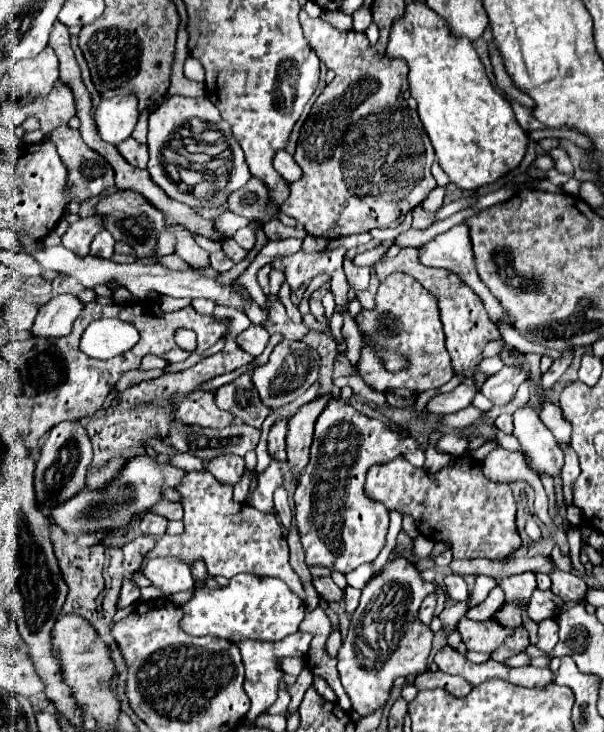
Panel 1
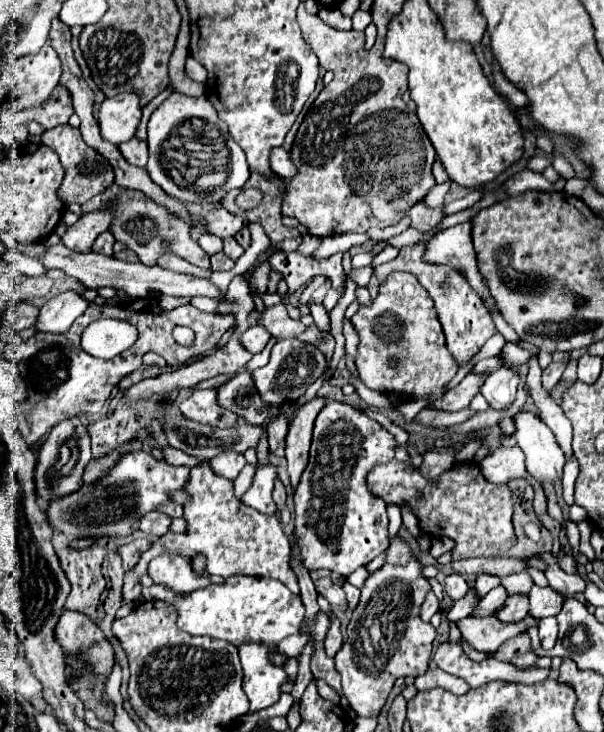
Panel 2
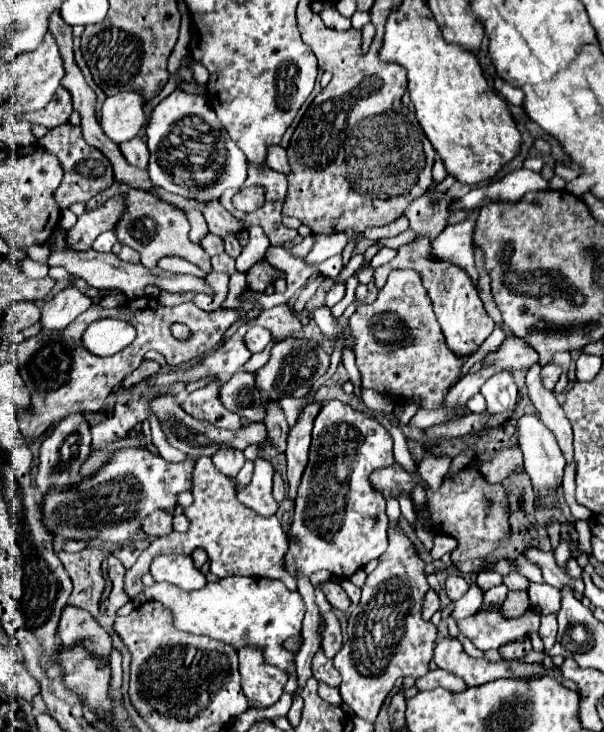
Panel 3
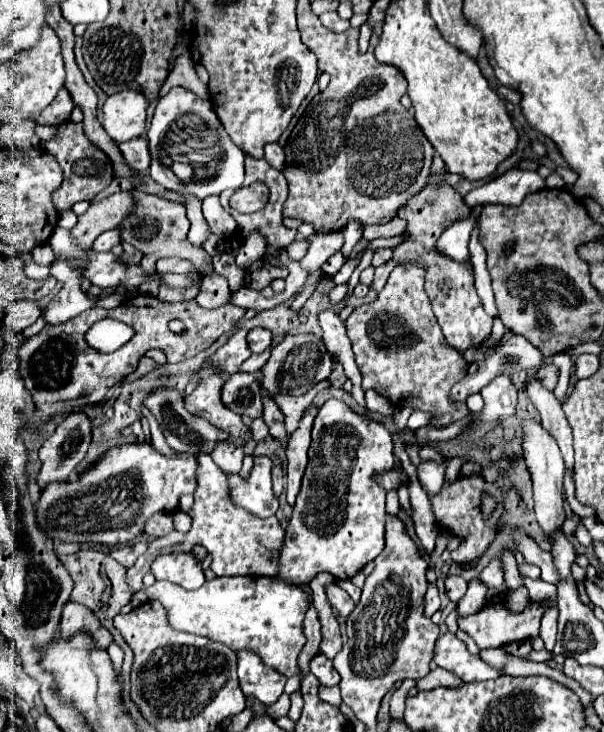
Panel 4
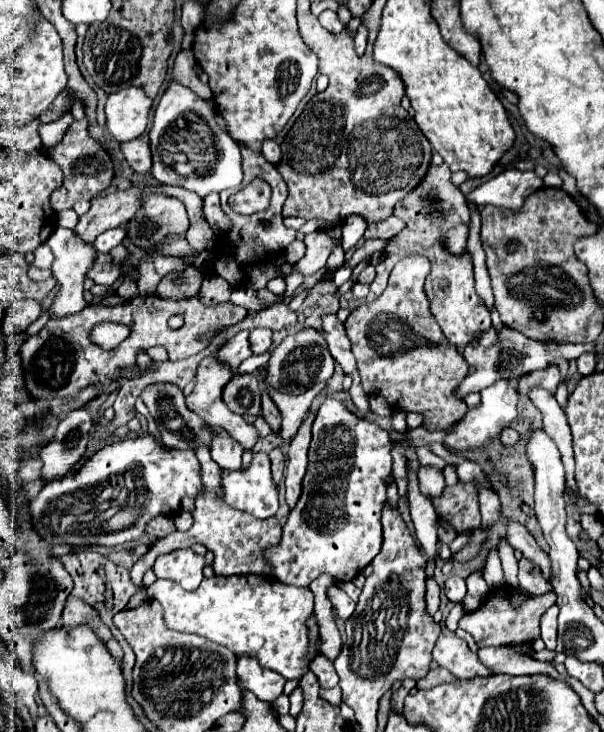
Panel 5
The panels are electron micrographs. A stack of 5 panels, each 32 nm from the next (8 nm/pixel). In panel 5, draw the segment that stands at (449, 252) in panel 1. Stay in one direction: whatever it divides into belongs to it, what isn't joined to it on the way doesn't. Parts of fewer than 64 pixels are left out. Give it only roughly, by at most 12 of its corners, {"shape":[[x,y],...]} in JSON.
{"shape":[[468,226],[448,230],[446,246],[450,252],[460,254],[466,248]]}

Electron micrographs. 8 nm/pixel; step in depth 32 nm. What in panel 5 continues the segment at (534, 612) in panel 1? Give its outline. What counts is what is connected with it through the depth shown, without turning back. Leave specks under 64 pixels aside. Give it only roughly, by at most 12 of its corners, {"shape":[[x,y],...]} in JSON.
{"shape":[[542,570],[536,574],[518,574],[520,588],[528,594],[544,594],[552,584]]}

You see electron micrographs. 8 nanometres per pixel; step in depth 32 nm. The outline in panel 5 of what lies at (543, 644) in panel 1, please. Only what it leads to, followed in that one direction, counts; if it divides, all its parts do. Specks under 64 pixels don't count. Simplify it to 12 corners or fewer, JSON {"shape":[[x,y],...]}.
{"shape":[[550,606],[542,620],[542,640],[556,650],[558,606]]}

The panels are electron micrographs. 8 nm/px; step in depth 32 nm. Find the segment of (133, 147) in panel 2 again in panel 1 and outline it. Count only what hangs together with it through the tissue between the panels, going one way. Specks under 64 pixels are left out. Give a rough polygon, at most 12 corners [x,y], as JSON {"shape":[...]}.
{"shape":[[134,138],[116,146],[118,152],[136,168],[146,168],[148,146]]}

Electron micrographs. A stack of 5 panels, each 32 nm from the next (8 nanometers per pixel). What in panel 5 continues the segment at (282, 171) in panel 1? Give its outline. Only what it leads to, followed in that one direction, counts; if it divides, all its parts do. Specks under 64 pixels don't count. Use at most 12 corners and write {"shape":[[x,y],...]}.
{"shape":[[264,140],[262,154],[268,162],[278,164],[280,146]]}

